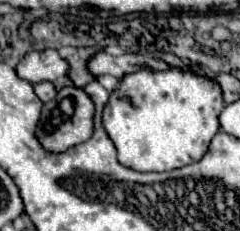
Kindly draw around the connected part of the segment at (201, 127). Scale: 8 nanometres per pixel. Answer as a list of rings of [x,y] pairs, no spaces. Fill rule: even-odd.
[[[169,67],[167,71],[139,69],[125,75],[121,79],[121,85],[111,93],[109,103],[103,111],[103,127],[117,149],[117,159],[121,165],[141,173],[173,171],[199,161],[207,153],[211,139],[221,129],[219,113],[223,111],[223,107],[223,91],[215,79],[179,67]]]

